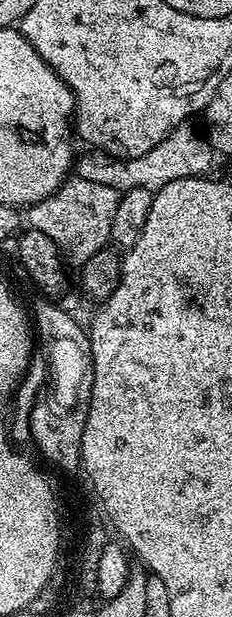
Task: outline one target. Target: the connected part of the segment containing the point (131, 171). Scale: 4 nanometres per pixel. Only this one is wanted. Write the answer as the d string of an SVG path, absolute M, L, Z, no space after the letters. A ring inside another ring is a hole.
M189 124L178 126L155 148L139 157L120 159L94 148L86 151L74 159L74 175L83 180L111 186L120 192L131 188L145 188L156 192L179 178L208 175L213 158L215 159L210 141L202 133L197 134Z

